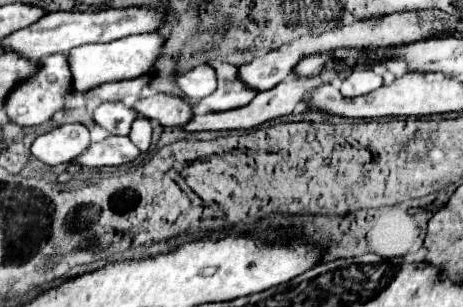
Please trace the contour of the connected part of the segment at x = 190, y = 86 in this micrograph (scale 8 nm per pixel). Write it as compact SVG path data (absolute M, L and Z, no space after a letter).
M199 65L177 77L177 87L187 99L203 99L215 91L215 71L209 65Z

